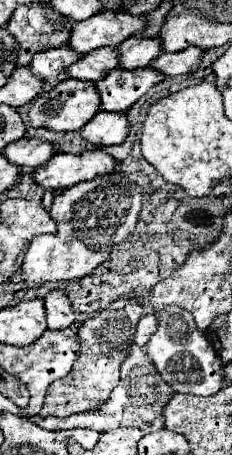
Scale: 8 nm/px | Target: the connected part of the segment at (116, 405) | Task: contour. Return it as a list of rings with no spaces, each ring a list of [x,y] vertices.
[[[133,345],[131,351],[129,351],[127,361],[123,363],[121,383],[113,391],[111,401],[103,403],[99,409],[93,409],[91,413],[79,413],[79,415],[71,415],[71,417],[65,417],[65,419],[55,419],[55,417],[47,417],[47,419],[31,417],[31,419],[37,425],[41,425],[45,429],[51,429],[51,431],[83,427],[83,429],[95,429],[95,431],[103,433],[103,431],[117,429],[117,427],[137,427],[143,433],[155,433],[155,431],[161,431],[165,427],[163,409],[169,403],[169,397],[173,397],[173,391],[161,379],[161,375],[157,373],[153,361],[149,359],[149,355],[139,345]]]

